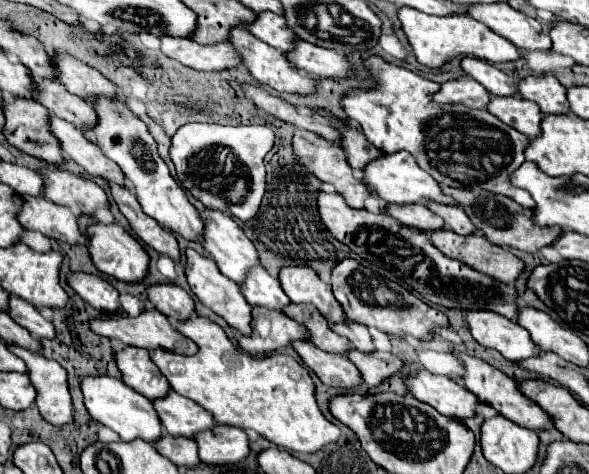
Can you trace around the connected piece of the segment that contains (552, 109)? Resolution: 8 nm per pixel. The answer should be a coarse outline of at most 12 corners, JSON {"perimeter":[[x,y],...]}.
{"perimeter":[[551,74],[527,76],[519,94],[543,114],[569,114],[567,88]]}

